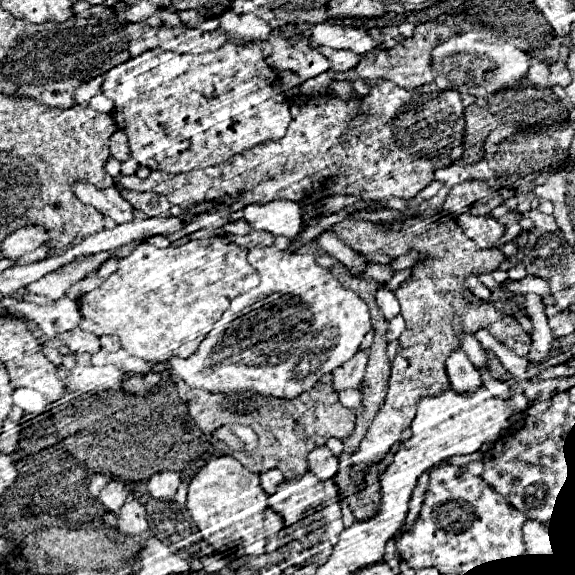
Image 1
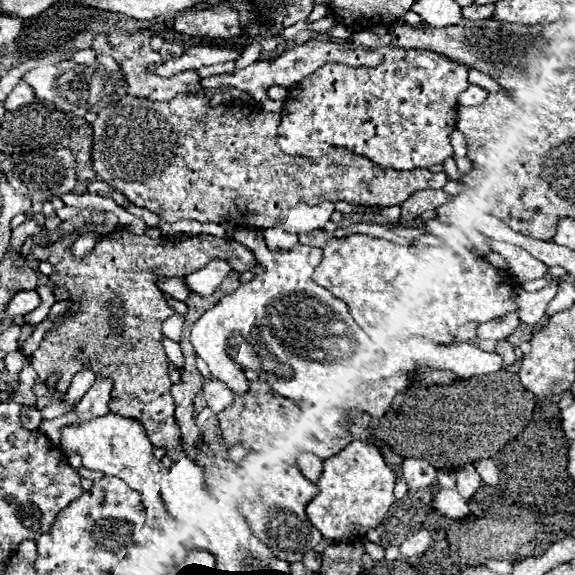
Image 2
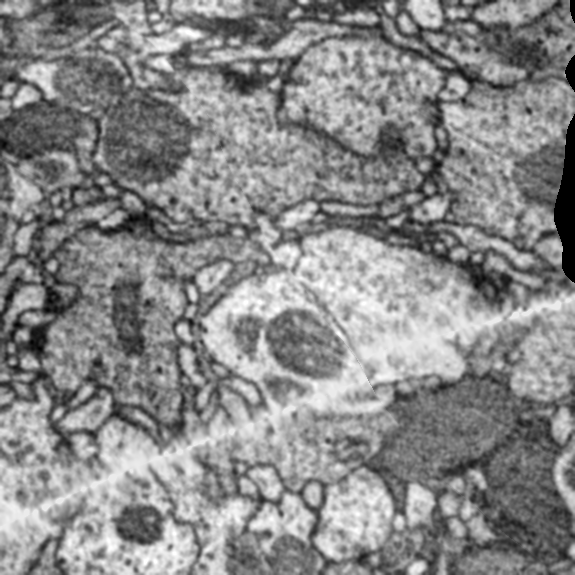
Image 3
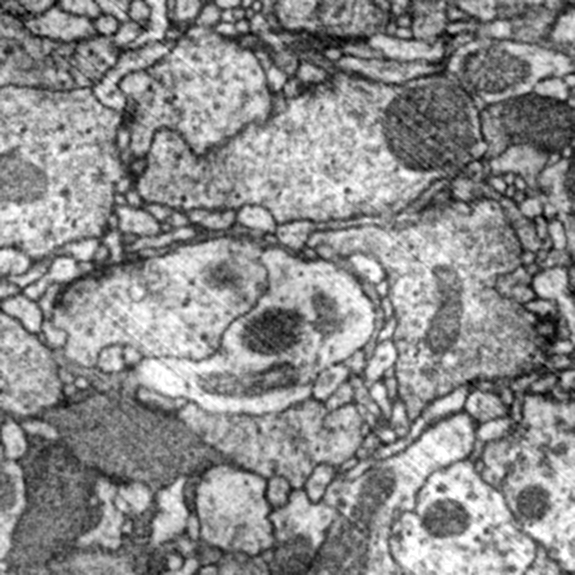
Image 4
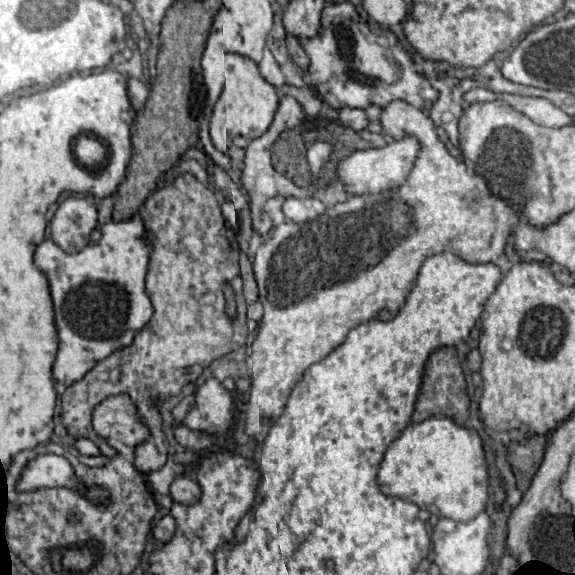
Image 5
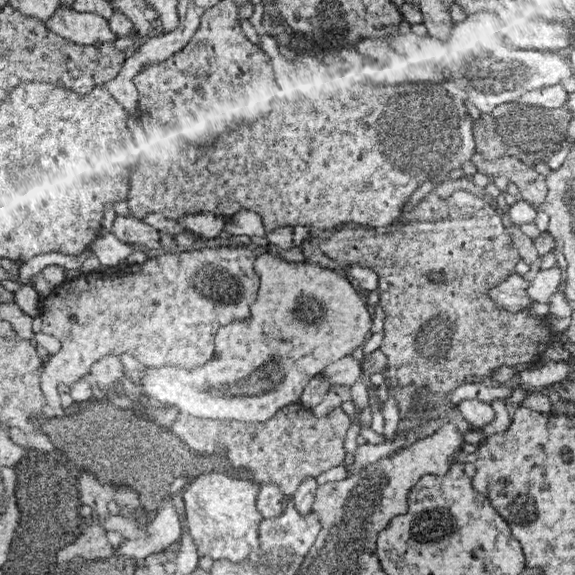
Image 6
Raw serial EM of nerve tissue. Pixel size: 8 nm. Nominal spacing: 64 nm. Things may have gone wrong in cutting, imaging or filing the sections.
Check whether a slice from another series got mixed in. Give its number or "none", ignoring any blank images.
5

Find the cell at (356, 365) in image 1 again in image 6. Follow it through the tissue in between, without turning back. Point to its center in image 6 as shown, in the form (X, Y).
(331, 402)

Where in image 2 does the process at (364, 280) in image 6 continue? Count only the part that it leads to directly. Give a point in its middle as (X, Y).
(205, 282)

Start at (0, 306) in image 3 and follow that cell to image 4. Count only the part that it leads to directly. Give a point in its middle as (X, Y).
(555, 258)

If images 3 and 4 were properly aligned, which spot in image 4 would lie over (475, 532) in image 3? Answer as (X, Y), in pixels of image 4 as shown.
(113, 525)

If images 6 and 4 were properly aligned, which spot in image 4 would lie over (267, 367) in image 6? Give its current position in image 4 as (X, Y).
(277, 362)

